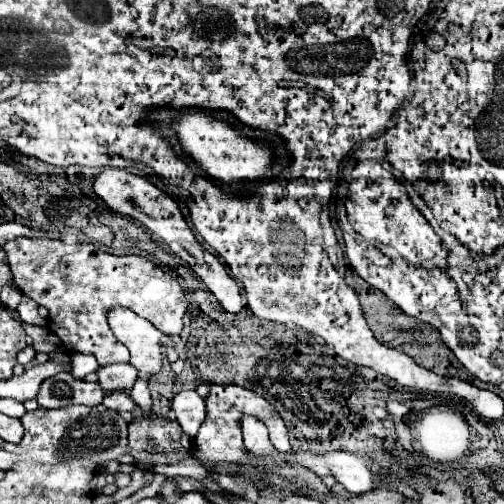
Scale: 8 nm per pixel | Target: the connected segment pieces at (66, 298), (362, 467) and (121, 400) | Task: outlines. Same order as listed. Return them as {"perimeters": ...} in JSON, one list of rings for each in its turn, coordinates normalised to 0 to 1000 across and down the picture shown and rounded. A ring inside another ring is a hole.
{"perimeters":[[[[34,470],[26,478],[14,478],[6,486],[14,502],[14,522],[26,538],[26,550],[38,565],[38,573],[73,597],[81,609],[97,617],[97,653],[109,661],[129,688],[129,696],[141,700],[181,700],[188,704],[192,720],[220,724],[220,720],[256,720],[256,700],[248,696],[244,681],[228,673],[212,645],[212,613],[220,609],[252,609],[276,629],[300,637],[315,657],[331,665],[351,665],[363,653],[363,621],[367,621],[367,577],[359,573],[355,558],[327,538],[323,530],[300,522],[284,506],[216,506],[192,494],[188,486],[133,486],[117,474],[89,474],[89,470]]],[[[653,895],[645,899],[645,927],[692,978],[708,982],[744,966],[748,946],[732,919],[692,895]]],[[[224,776],[204,788],[204,804],[224,815],[260,815],[268,808],[264,792],[248,776]]]]}

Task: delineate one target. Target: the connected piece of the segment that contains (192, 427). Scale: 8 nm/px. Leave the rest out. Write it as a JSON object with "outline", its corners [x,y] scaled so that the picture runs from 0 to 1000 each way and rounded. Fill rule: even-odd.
{"outline":[[[359,776],[343,792],[343,815],[363,859],[387,867],[407,831],[407,796],[387,776]]]}

